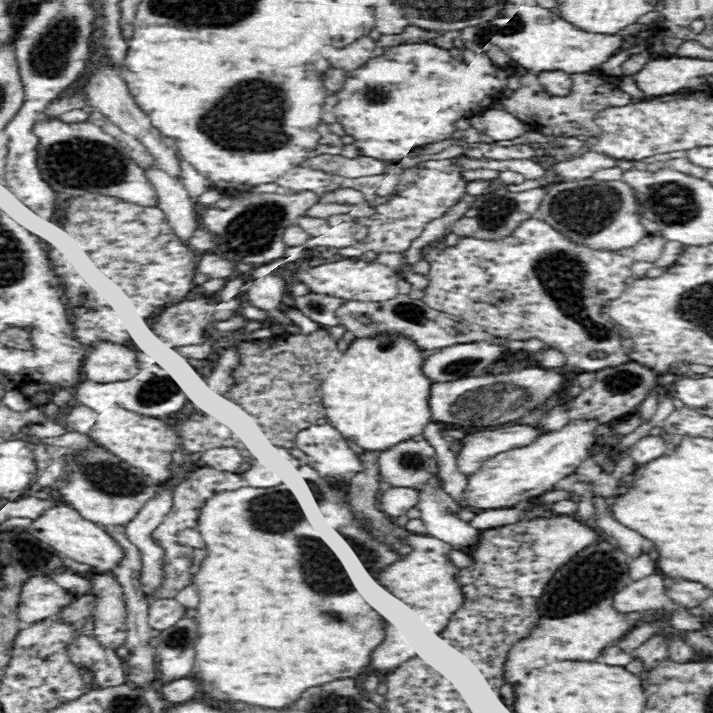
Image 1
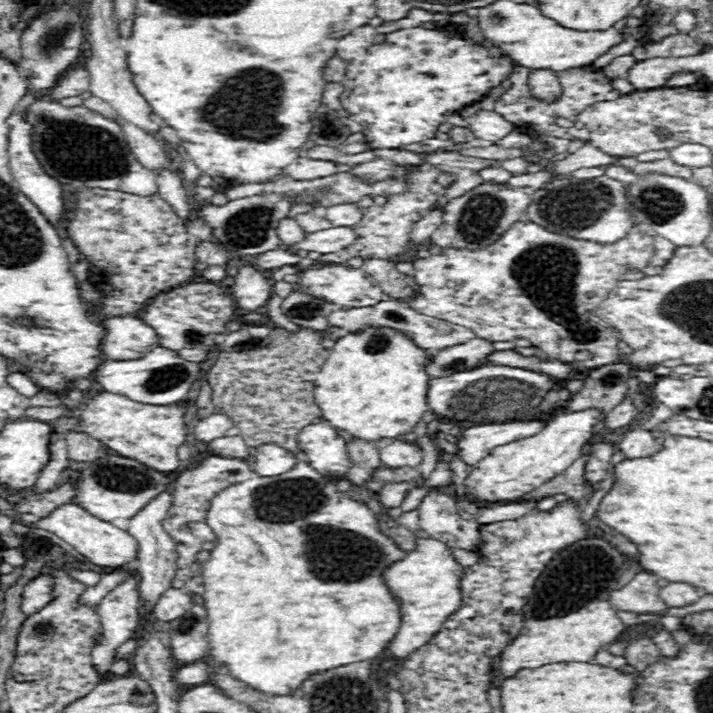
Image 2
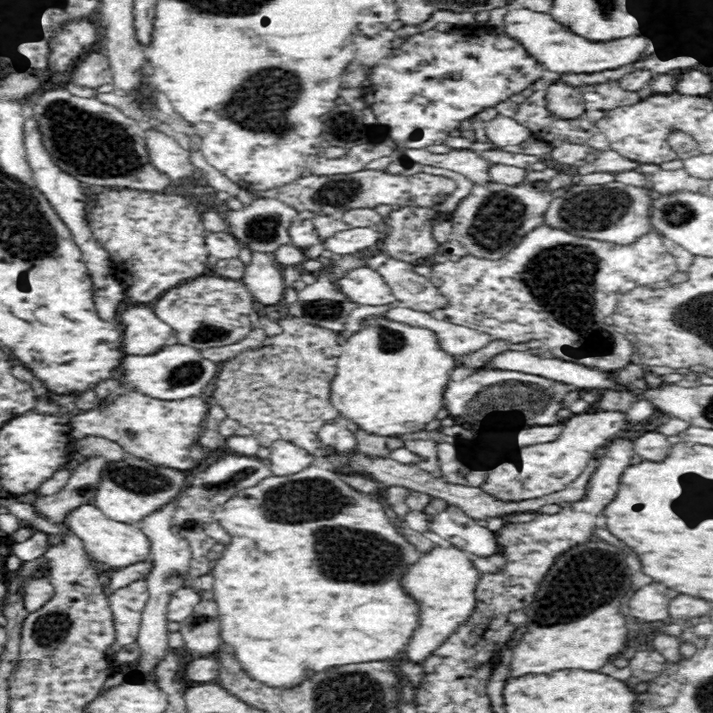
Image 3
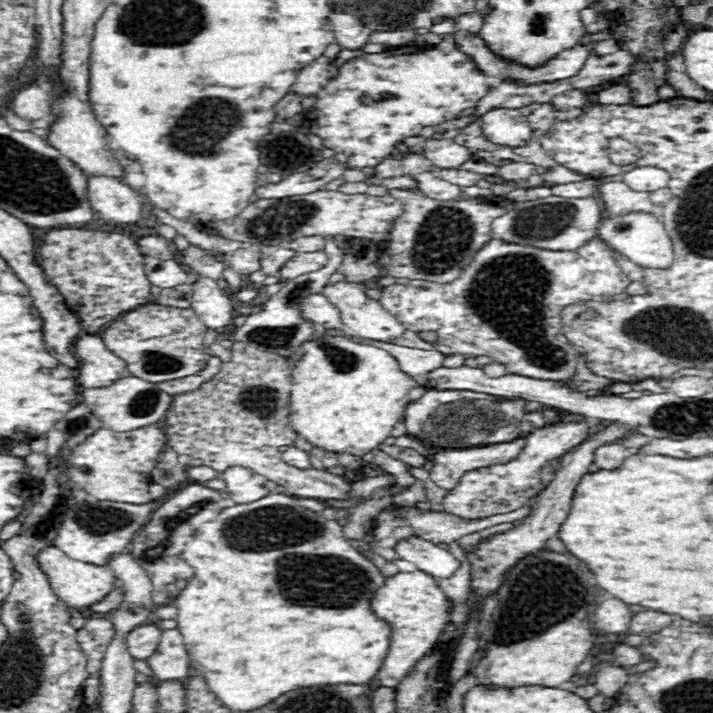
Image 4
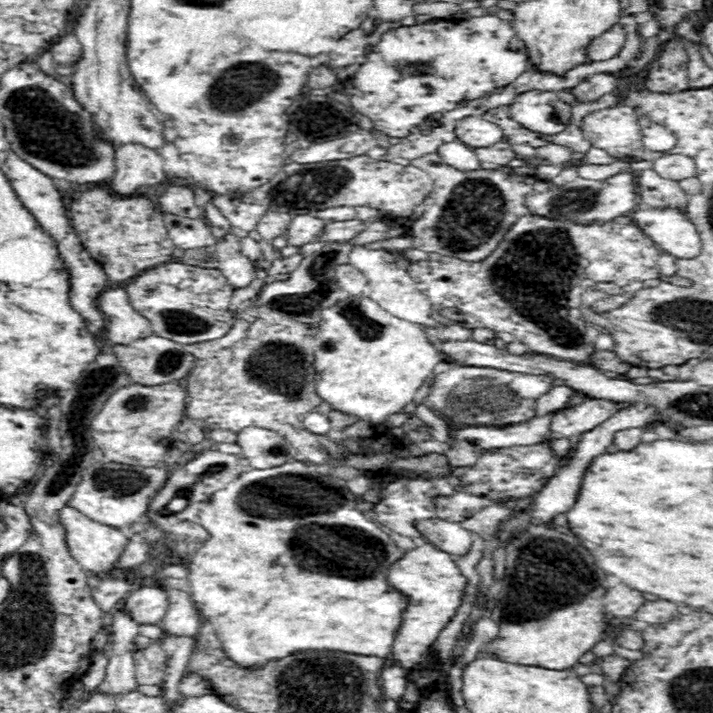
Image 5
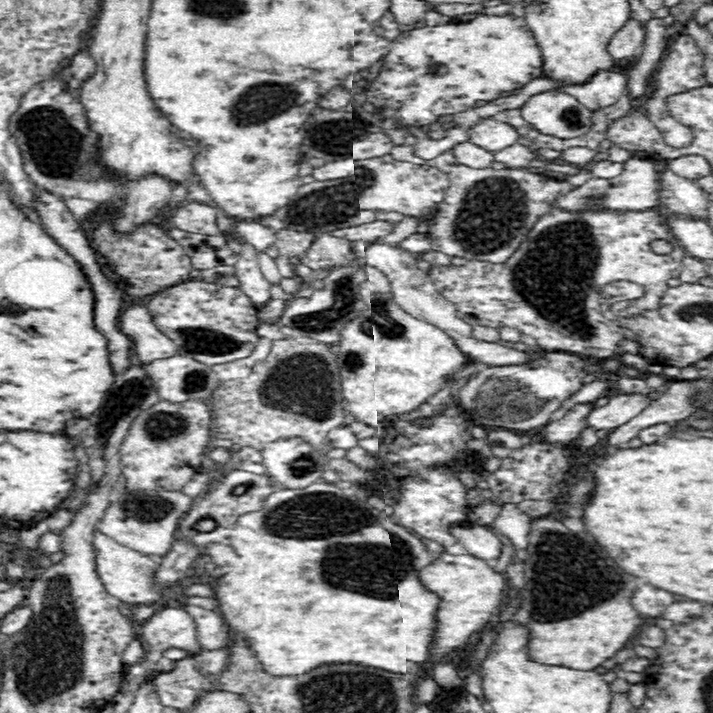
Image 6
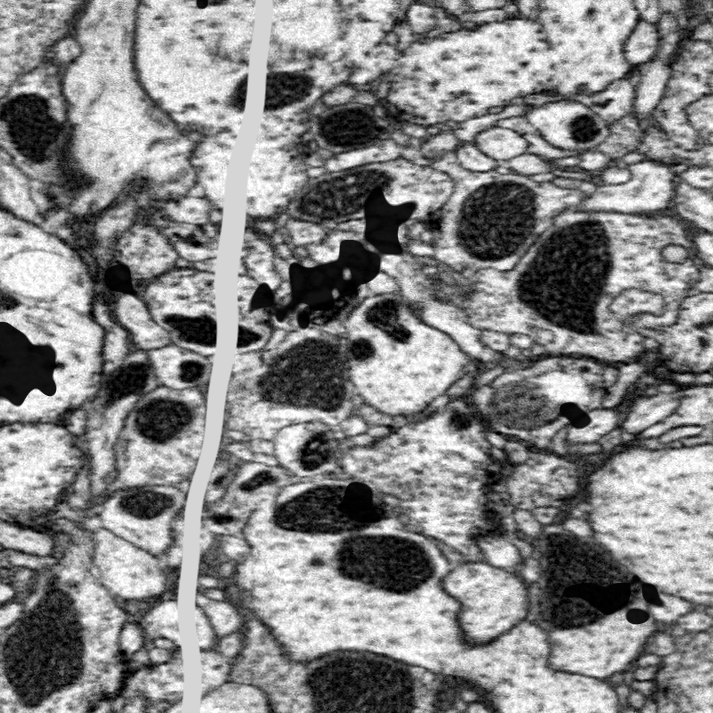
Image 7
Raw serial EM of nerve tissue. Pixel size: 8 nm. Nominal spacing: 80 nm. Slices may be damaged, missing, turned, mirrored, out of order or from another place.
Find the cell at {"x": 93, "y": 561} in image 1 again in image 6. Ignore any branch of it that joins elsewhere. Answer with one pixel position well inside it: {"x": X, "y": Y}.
{"x": 129, "y": 574}

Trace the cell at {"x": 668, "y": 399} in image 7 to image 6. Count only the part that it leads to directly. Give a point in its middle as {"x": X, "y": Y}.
{"x": 620, "y": 409}

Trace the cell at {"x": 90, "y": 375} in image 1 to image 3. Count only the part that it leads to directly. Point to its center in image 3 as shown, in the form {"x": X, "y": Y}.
{"x": 142, "y": 334}

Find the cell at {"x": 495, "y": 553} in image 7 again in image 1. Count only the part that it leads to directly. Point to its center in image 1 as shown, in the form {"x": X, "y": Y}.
{"x": 413, "y": 465}

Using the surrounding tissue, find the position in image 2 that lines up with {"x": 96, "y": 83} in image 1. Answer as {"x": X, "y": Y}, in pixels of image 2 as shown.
{"x": 96, "y": 73}

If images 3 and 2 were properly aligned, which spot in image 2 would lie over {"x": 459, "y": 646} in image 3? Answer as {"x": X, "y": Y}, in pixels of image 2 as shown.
{"x": 453, "y": 641}

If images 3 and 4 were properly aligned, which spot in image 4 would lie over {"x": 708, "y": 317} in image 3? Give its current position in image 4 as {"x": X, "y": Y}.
{"x": 655, "y": 329}

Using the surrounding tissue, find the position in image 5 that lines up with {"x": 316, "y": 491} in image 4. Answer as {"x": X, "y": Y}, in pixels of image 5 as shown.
{"x": 329, "y": 461}

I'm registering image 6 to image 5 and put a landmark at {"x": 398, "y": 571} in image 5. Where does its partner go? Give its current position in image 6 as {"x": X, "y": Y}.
{"x": 420, "y": 575}

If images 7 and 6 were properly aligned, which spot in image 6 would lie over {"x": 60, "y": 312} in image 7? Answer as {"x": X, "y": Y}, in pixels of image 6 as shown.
{"x": 67, "y": 319}

